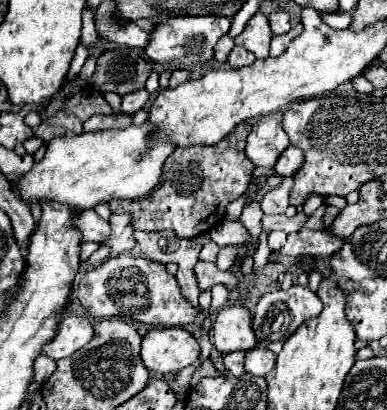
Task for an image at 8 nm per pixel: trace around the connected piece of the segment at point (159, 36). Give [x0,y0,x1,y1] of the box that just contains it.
[144,16,230,68]

